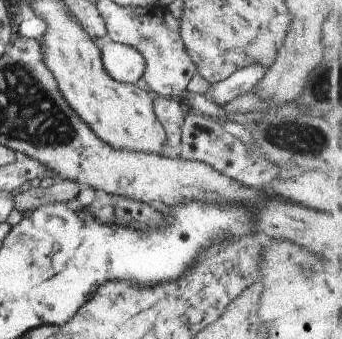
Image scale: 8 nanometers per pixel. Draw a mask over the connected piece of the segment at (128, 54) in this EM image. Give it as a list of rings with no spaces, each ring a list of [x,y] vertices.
[[[108,40],[100,53],[105,71],[115,81],[135,84],[142,79],[146,63],[134,47]]]

